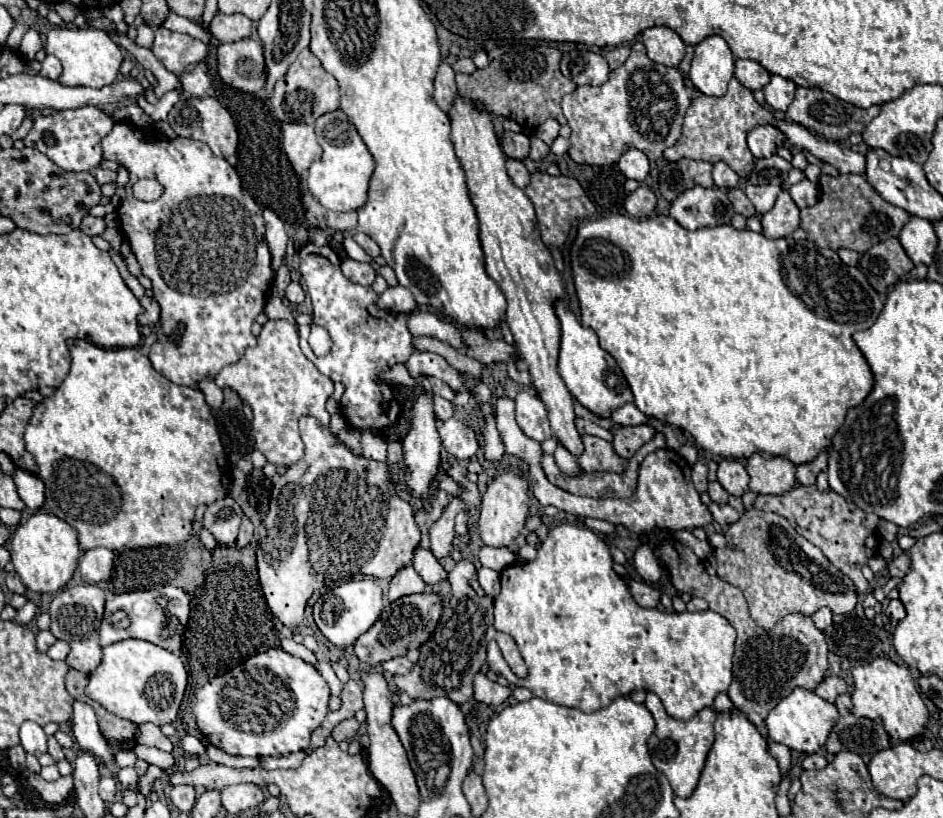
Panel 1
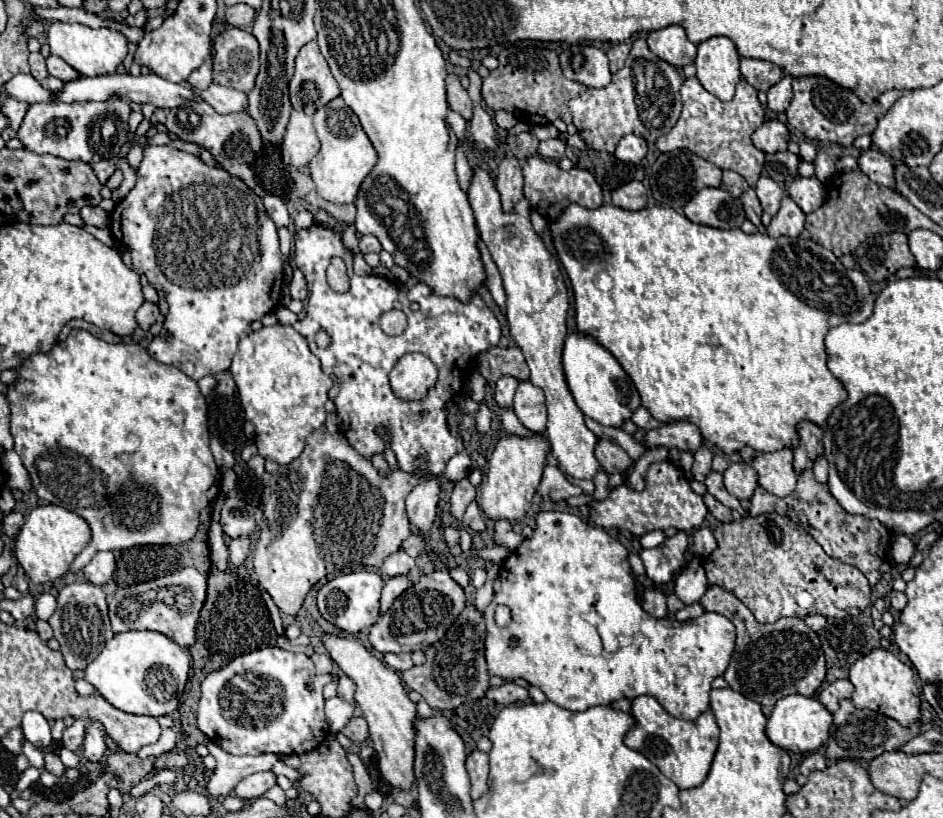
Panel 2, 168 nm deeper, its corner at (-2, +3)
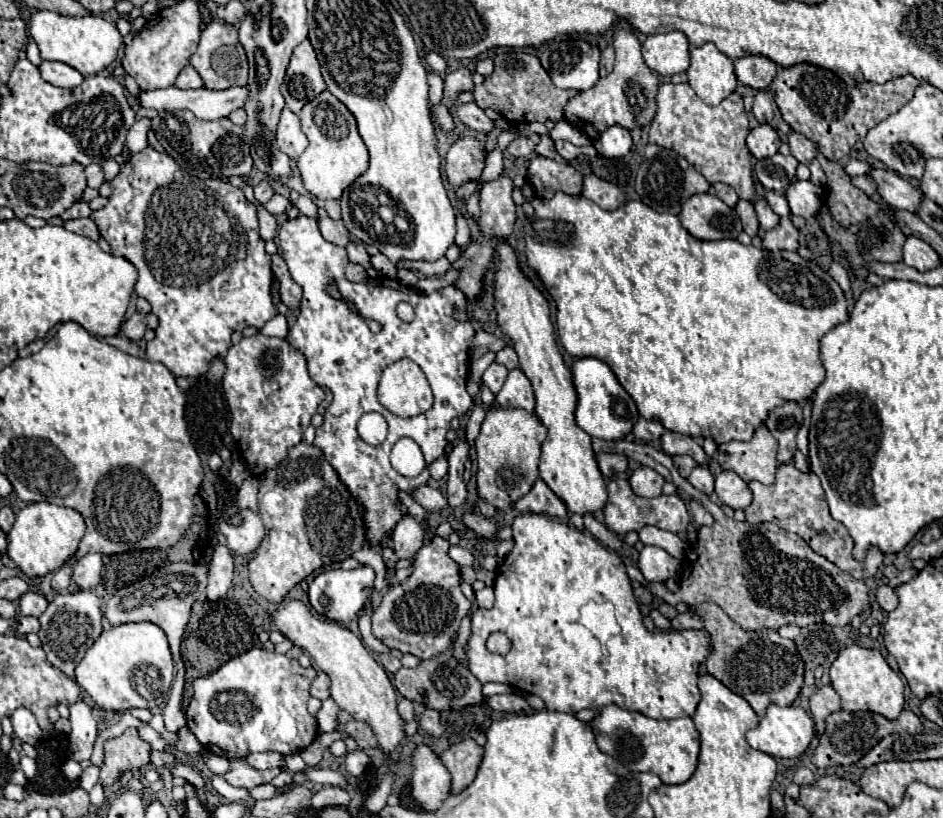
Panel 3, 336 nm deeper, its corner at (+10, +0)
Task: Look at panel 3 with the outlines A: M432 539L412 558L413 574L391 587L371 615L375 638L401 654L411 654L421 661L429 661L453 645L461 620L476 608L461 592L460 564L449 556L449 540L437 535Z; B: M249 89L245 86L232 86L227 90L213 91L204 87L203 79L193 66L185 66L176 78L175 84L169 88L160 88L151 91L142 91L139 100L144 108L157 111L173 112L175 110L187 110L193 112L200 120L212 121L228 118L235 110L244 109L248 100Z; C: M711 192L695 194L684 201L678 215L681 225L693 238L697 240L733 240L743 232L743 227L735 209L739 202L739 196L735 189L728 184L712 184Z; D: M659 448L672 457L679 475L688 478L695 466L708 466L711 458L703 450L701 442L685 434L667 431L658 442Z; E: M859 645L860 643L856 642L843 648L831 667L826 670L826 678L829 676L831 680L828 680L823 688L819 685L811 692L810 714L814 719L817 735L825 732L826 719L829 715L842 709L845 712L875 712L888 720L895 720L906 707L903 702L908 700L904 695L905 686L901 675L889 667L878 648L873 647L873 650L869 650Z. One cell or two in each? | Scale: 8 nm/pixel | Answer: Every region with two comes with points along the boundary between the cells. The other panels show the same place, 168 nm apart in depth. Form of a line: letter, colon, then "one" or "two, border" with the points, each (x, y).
A: one
B: two, border (173, 85), (182, 89), (203, 87)
C: two, border (711, 191), (722, 200), (733, 208)
D: two, border (672, 457), (675, 454), (687, 454), (697, 465)
E: two, border (827, 683), (839, 696), (842, 708)

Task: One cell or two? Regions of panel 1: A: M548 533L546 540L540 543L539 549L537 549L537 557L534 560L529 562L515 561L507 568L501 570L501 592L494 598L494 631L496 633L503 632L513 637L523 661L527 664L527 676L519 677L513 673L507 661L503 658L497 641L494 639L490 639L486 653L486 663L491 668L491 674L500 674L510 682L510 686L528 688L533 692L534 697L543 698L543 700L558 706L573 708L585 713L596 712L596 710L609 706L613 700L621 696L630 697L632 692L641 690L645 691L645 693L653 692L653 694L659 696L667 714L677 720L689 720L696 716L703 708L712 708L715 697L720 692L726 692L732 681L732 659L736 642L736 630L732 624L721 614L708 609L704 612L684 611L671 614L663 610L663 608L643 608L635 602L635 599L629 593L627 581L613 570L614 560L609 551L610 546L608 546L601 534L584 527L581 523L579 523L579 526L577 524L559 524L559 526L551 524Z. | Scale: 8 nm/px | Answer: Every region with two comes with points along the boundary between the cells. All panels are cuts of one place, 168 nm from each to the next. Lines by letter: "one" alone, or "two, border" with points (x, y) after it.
A: one

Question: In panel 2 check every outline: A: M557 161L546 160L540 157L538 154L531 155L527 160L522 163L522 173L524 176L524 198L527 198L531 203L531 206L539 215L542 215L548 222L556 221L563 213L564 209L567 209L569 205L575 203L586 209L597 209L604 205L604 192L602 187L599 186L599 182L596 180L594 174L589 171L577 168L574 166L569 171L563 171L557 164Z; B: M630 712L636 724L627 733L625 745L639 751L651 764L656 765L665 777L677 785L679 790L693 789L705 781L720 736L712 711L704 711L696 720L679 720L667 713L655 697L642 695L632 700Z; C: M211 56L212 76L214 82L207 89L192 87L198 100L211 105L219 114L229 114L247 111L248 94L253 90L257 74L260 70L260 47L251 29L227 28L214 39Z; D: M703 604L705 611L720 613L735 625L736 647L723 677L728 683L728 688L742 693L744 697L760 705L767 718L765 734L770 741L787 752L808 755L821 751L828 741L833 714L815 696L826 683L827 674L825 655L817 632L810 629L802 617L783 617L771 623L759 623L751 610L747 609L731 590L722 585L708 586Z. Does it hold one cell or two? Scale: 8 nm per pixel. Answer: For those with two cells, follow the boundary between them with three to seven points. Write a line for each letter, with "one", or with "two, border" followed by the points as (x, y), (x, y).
A: one
B: one
C: two, border (214, 82), (236, 88), (247, 94)
D: two, border (814, 695), (805, 696), (798, 692), (786, 694), (772, 707), (767, 718)

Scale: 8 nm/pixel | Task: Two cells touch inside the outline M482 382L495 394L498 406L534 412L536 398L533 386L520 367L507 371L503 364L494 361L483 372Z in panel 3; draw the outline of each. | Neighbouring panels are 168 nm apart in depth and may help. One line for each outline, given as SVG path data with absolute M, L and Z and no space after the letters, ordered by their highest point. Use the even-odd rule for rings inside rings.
M496 361L490 364L482 374L482 382L491 389L493 394L498 395L505 379L507 379L508 371L503 364L498 364Z
M520 367L508 371L507 379L495 398L495 403L503 408L523 408L527 412L535 409L533 386Z

